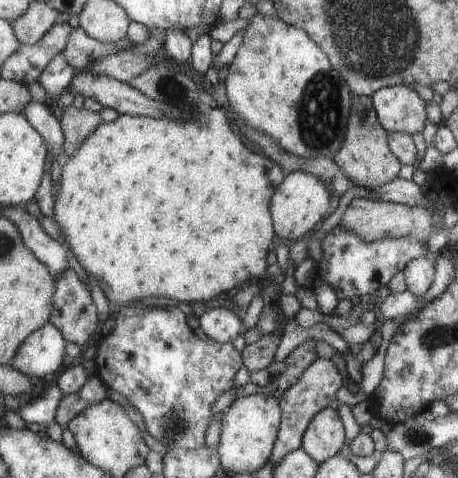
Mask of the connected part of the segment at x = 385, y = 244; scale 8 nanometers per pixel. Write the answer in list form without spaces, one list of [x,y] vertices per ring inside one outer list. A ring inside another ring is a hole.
[[[339,224],[331,228],[331,231],[319,241],[321,260],[317,262],[313,270],[310,270],[310,286],[307,288],[312,291],[314,280],[321,279],[335,291],[338,300],[349,299],[351,296],[360,297],[363,294],[371,296],[373,290],[387,284],[388,280],[397,271],[401,271],[407,262],[423,256],[426,243],[405,237],[365,241],[359,235],[354,235],[353,231],[340,227]]]

